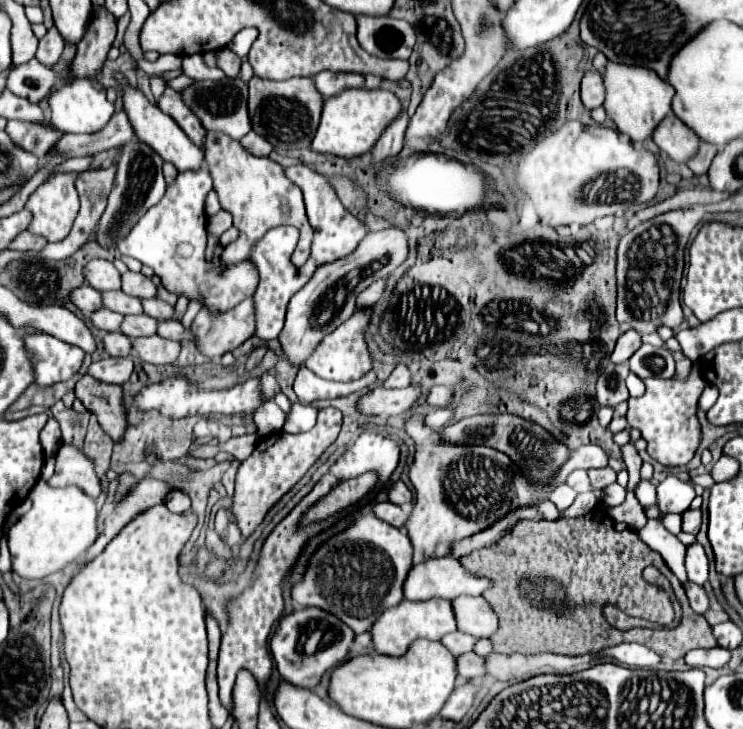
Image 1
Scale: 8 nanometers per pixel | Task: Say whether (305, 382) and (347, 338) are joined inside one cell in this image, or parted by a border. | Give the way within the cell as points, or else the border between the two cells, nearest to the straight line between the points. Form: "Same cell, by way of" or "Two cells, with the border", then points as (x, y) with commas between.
Two cells, with the border (305, 366), (318, 377), (321, 377), (322, 379), (328, 381), (335, 382), (352, 382), (361, 379), (364, 375), (373, 370)

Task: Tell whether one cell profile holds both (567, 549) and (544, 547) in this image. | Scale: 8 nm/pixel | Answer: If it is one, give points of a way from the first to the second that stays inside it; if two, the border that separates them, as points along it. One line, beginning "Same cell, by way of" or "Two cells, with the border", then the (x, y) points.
Same cell, by way of (556, 553)

